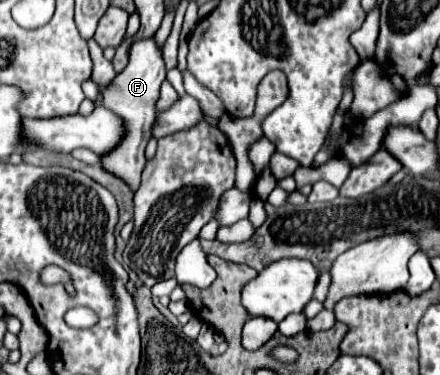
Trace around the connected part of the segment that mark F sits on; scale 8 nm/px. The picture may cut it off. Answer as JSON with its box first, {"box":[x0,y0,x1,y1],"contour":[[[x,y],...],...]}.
{"box":[101,39,165,193],"contour":[[[141,39],[131,45],[129,53],[129,65],[109,83],[109,87],[103,93],[103,107],[107,107],[113,113],[119,113],[119,117],[125,121],[125,141],[113,149],[113,153],[101,157],[101,167],[115,177],[121,177],[133,193],[137,191],[137,185],[141,181],[141,171],[145,167],[145,145],[151,139],[151,127],[155,121],[155,103],[159,99],[161,83],[165,79],[165,65],[161,51],[157,49],[153,39]]]}

